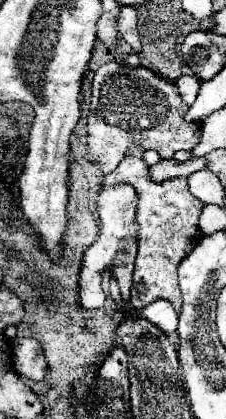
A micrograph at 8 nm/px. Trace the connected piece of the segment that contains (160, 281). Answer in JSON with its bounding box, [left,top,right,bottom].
[104,144,203,312]

